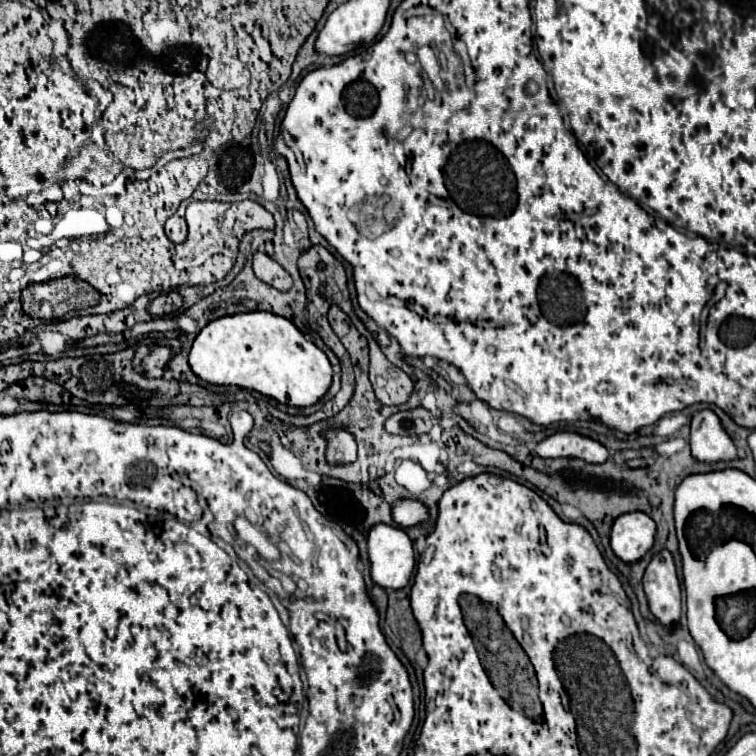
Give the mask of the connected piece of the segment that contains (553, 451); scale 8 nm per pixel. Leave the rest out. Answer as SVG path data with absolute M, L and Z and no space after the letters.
M555 433L547 439L543 439L537 447L535 453L543 459L555 459L555 457L577 457L587 463L605 463L609 457L609 451L583 435L577 433Z

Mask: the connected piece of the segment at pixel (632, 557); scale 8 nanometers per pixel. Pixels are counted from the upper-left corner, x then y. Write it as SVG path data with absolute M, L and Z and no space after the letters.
M641 511L621 515L611 529L611 549L625 563L639 561L653 547L653 541L655 521Z

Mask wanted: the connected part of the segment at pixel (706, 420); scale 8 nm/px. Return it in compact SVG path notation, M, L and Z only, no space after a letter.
M703 409L691 419L691 455L697 461L711 463L737 459L733 441L711 409Z

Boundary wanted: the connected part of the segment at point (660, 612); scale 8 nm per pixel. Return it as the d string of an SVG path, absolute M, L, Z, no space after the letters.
M657 553L645 569L643 589L649 609L663 627L673 627L681 617L681 587L671 553Z

